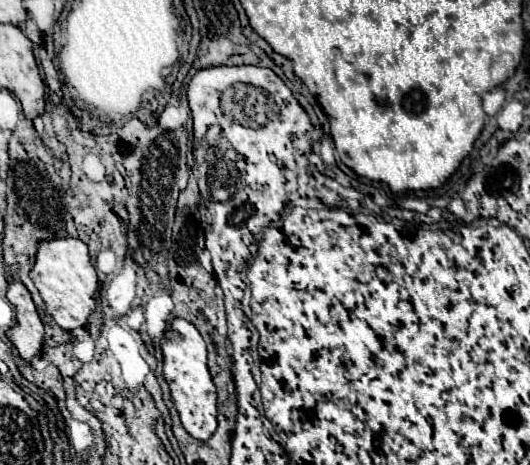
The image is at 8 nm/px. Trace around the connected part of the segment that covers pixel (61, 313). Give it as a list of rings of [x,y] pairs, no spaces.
[[[73,237],[41,239],[29,277],[33,279],[45,303],[45,311],[61,329],[69,331],[73,327],[83,327],[87,323],[89,315],[95,309],[95,291],[99,289],[99,281],[89,261],[89,249],[83,241]]]

